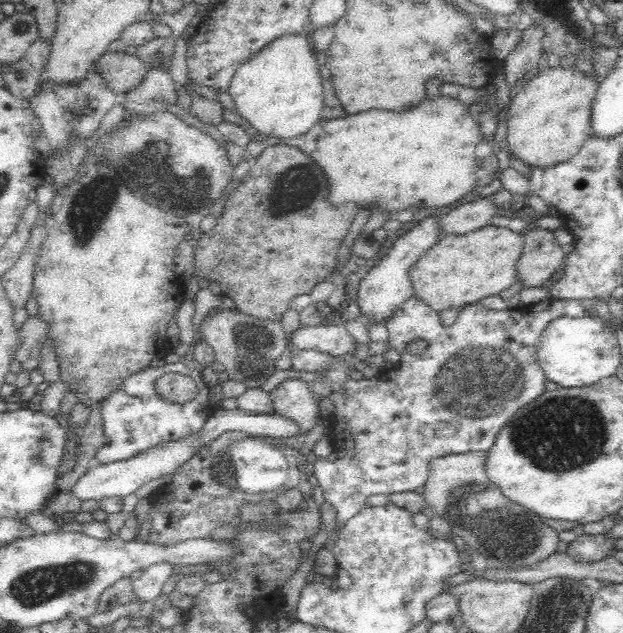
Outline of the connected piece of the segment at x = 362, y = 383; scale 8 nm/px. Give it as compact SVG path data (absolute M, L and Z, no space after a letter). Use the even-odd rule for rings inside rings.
M413 296L408 299L401 307L396 311L392 319L388 319L385 323L387 331L389 332L388 345L393 348L399 355L399 366L392 369L388 373L384 373L374 379L362 378L360 380L354 380L350 377L350 371L352 371L352 365L346 364L344 359L340 357L332 356L326 364L318 368L315 371L315 378L307 383L312 397L317 402L331 401L331 414L329 415L330 428L329 433L331 437L331 443L336 452L337 458L331 463L318 462L314 464L315 476L324 492L325 500L330 502L336 508L336 523L334 527L328 532L328 537L324 547L332 552L332 547L336 545L336 541L340 539L340 533L344 529L344 525L356 515L365 504L365 499L370 495L384 495L384 493L398 493L405 491L415 491L418 487L425 485L429 474L429 463L440 457L447 455L458 455L468 452L487 452L494 441L496 441L496 435L500 428L512 417L512 414L519 410L523 405L530 403L533 399L536 399L541 393L544 393L544 383L546 383L547 377L539 364L537 358L537 350L540 336L544 333L544 330L548 327L548 323L558 319L560 317L573 317L574 319L586 315L586 307L584 307L581 301L578 300L566 300L548 298L542 302L524 305L521 307L510 308L506 311L494 311L494 309L488 309L484 307L482 303L474 303L464 308L460 308L458 317L454 323L450 326L443 326L439 320L438 313L430 310L426 304L418 302ZM414 341L424 341L426 343L426 349L420 351L420 353L410 353L408 351L408 345L414 343Z

